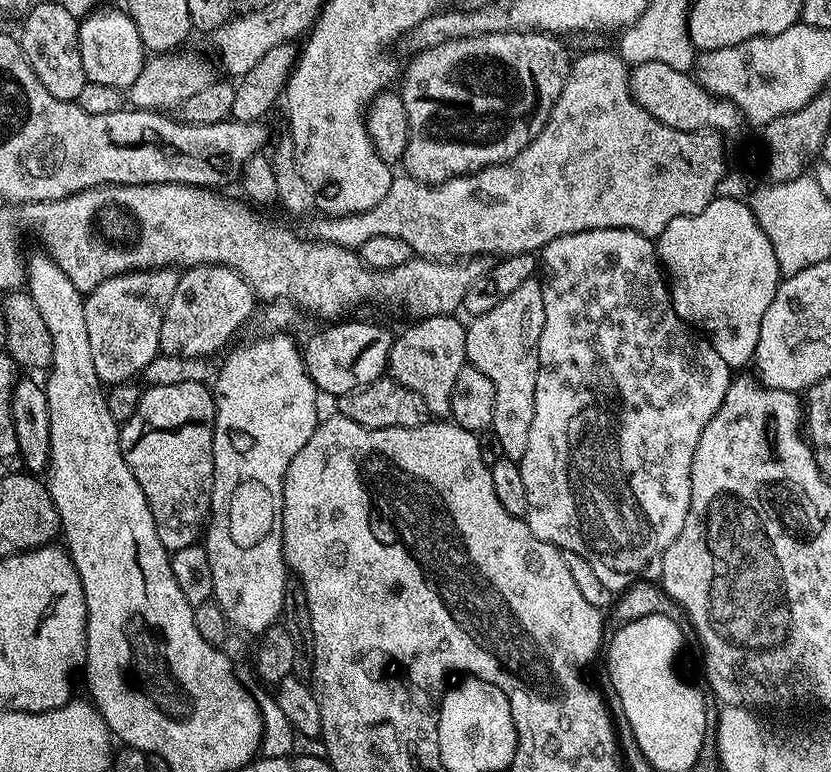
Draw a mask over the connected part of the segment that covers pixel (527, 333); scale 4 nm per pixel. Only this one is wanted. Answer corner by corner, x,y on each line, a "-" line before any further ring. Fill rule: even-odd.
539,279
522,282
507,298
502,298
494,310
471,317
466,324
466,361
473,364
490,382
494,382
494,414
490,431
498,438
505,457
519,462
526,454
530,439
530,422
534,422
534,386
538,378
538,338
546,322
546,306
542,306
542,286

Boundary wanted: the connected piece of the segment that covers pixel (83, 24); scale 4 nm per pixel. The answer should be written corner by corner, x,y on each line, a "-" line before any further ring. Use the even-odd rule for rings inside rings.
116,8
97,10
80,20
80,49
82,70
88,82
99,82
101,86
127,88
142,74
146,49
142,38
138,38
138,26
134,26
127,11

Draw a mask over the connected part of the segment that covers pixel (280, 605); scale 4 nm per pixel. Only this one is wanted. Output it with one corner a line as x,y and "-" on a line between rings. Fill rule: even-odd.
283,331
277,334
270,334
266,338
260,338
257,341
252,340
244,349
240,348
236,354
230,355
219,367
216,379
211,385
212,397
216,403
216,433
212,439
212,453
214,454
214,478
212,479
212,511
208,517
206,525
206,547
208,557
210,558
210,574
214,574
214,590
212,595
216,601
216,605
224,611
229,625
233,629
240,629
249,632
253,638
259,637
268,628
273,627
281,619
284,611
284,595
286,594
286,582
290,579
290,569
284,563
284,547
282,546
282,506
284,505
284,479
286,478
286,470
290,466
290,462
294,458
294,454
298,454
298,450
302,450
302,446
306,446
306,442
310,442
310,434
314,434
316,425
322,419
322,412
316,409
316,396
318,390
314,386
314,382
310,378
310,374
304,365
304,353
301,345
295,344
291,340
289,333

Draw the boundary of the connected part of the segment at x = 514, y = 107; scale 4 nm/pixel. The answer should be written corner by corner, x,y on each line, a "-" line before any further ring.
495,32
442,42
442,46
426,48
422,52
415,53
410,59
412,61
409,62
408,69
405,72
403,69
402,72
404,89
400,92
401,97
398,93
392,92
393,90
385,90
379,96
375,96
366,109
368,133
378,154
390,166
396,166
396,163
404,156
403,171
414,179
421,180
423,184
441,184
455,176
468,176
471,172
513,160
523,148
530,146
530,142
543,130
544,123
548,121
548,115
552,113
552,107
556,105
558,94
562,94
562,86
566,86
570,55
568,56
567,50
556,40
559,39
547,32

